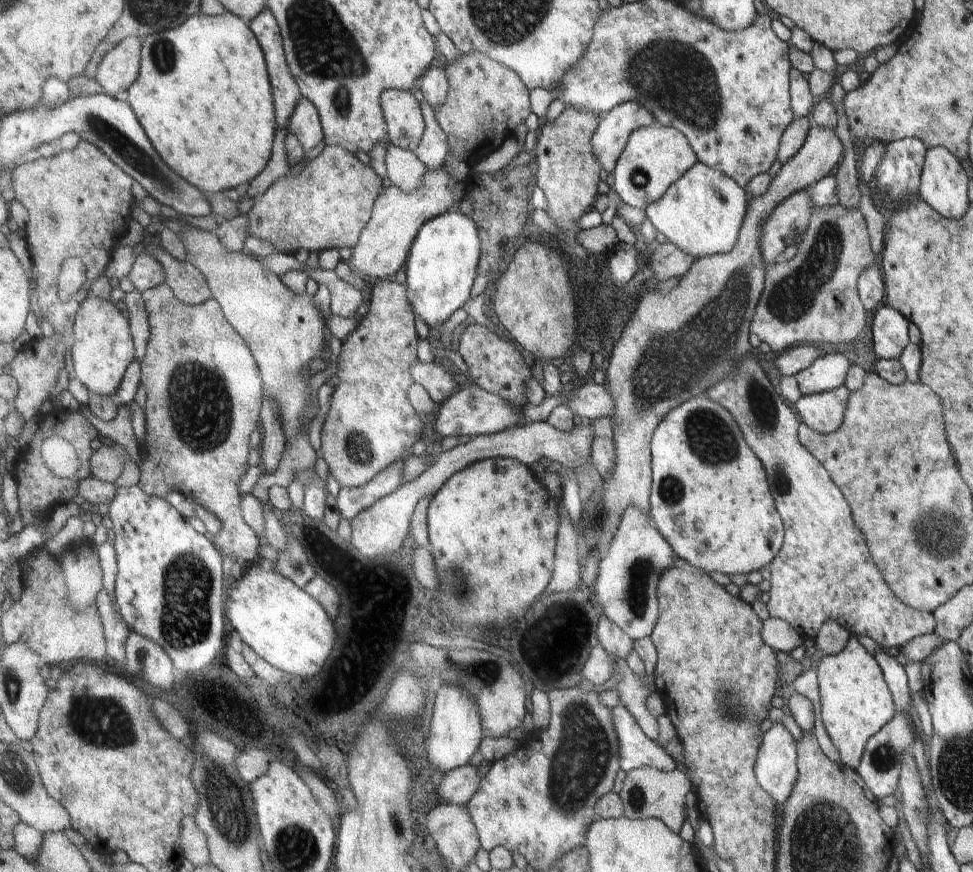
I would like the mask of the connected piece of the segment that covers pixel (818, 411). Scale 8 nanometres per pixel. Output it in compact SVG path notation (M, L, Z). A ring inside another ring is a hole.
M841 385L830 391L801 395L792 407L807 428L826 435L841 426L848 396L848 390Z

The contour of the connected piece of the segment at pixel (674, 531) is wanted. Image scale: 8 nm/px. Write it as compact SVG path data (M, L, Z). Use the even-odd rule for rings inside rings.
M697 397L674 408L652 440L652 504L650 516L677 556L701 569L730 576L749 574L769 564L780 551L784 530L766 481L764 468L741 438L727 409L709 397Z

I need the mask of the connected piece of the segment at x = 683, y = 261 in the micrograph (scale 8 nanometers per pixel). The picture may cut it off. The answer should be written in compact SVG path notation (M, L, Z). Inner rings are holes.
M671 241L660 244L651 256L657 280L681 278L693 266L694 258Z

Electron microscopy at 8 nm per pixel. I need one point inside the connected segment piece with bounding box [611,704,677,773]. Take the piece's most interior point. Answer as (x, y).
(637, 750)

